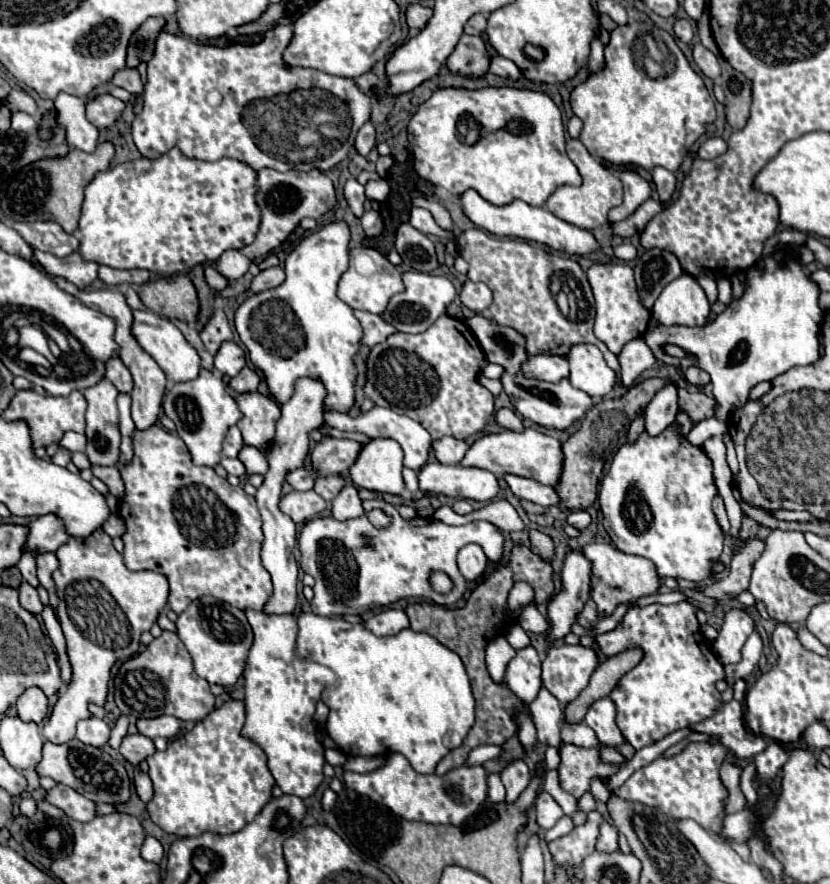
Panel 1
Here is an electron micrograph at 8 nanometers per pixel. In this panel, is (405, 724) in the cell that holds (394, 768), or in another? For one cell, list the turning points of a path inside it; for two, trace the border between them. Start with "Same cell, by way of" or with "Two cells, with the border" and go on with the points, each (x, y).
Two cells, with the border (388, 756), (391, 756), (393, 753), (402, 753), (407, 757), (417, 773), (429, 774), (436, 772)

